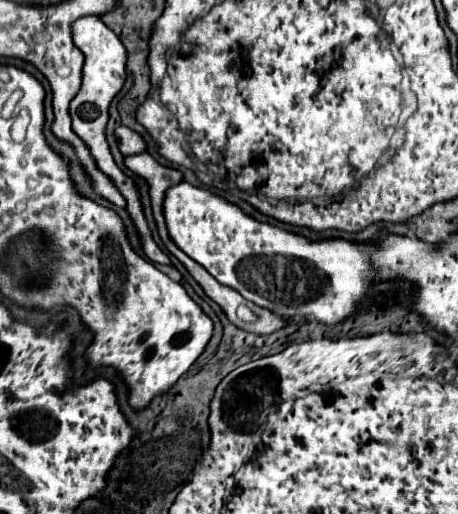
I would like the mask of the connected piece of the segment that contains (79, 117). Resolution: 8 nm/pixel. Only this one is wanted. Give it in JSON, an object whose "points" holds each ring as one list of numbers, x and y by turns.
{"points":[[86,16,76,20,76,24,72,26,72,38,76,40,76,46,84,52,84,80,82,80,82,88,80,92,74,96,74,100,70,102,70,116,72,116,72,128,76,128,76,134,80,134,80,138,84,138,84,142,88,144,90,152,96,156,96,164,100,164,100,168,104,168,104,172,108,172,108,176,112,176,112,180,116,180,116,184,120,184,120,192,124,192,124,198,128,200,128,212,130,218,136,224,136,230,142,238,142,246,146,256,156,262,156,264,172,264,170,258,158,248,158,244,152,240,150,228,146,224,146,216,144,216,144,208,142,208,142,200,140,200,140,190,134,182,134,178,126,176,120,166,114,162,114,156,110,152,108,140,106,140,106,124,110,120,108,108,112,104,112,100,116,98,116,94,122,90,124,82,126,82,126,62,128,62,128,52,124,48,124,44,120,42,120,38,98,18,98,16]]}

